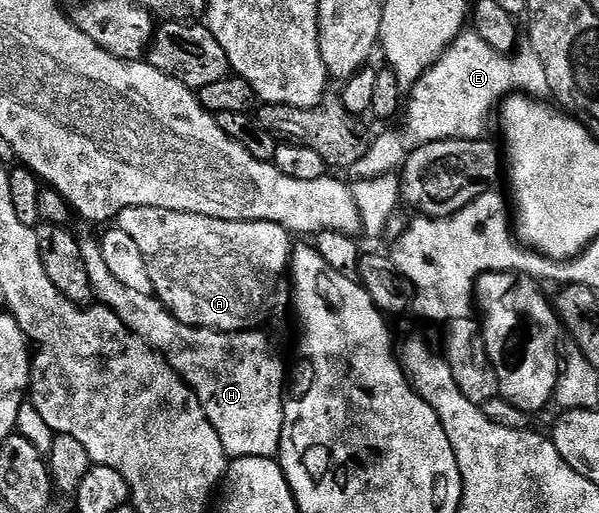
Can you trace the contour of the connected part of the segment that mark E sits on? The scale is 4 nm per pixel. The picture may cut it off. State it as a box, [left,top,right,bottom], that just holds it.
[349,36,546,181]

